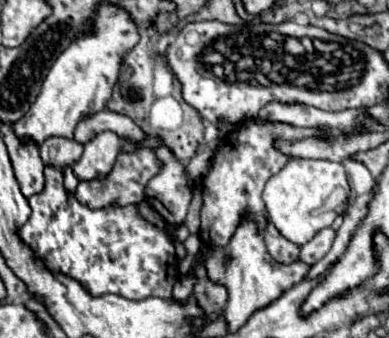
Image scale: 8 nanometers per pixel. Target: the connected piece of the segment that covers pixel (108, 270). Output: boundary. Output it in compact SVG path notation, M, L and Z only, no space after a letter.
M45 166L45 190L29 198L29 206L33 212L29 216L29 222L21 228L23 242L33 246L37 258L45 258L45 264L51 270L63 272L79 280L93 297L111 292L129 300L151 296L165 300L173 298L171 290L179 278L179 258L175 254L175 246L157 226L149 224L133 204L89 210L63 188L63 170L57 170L55 166Z

